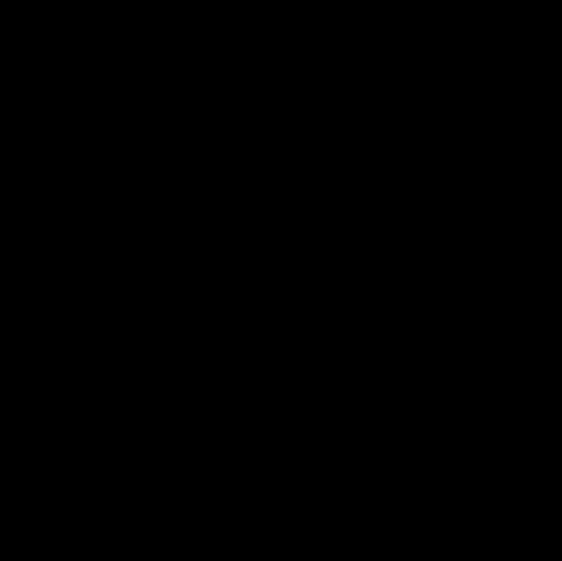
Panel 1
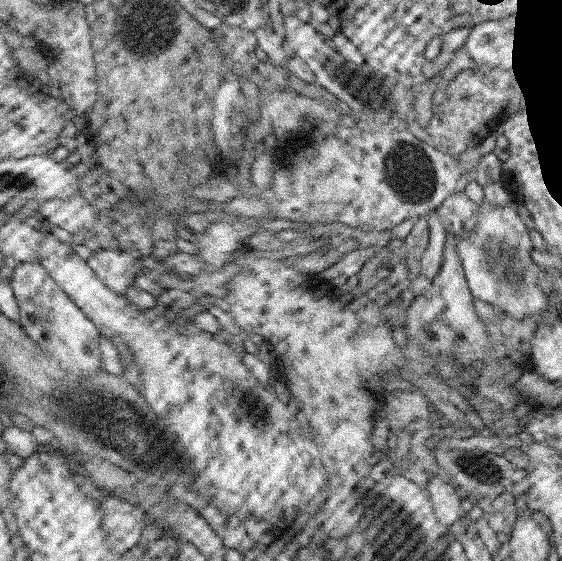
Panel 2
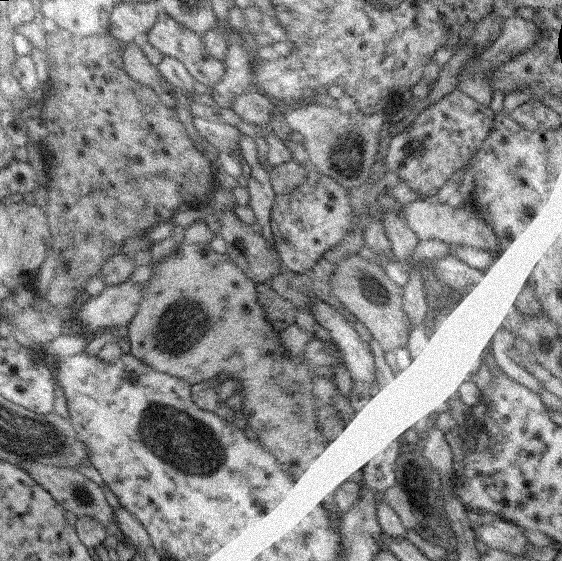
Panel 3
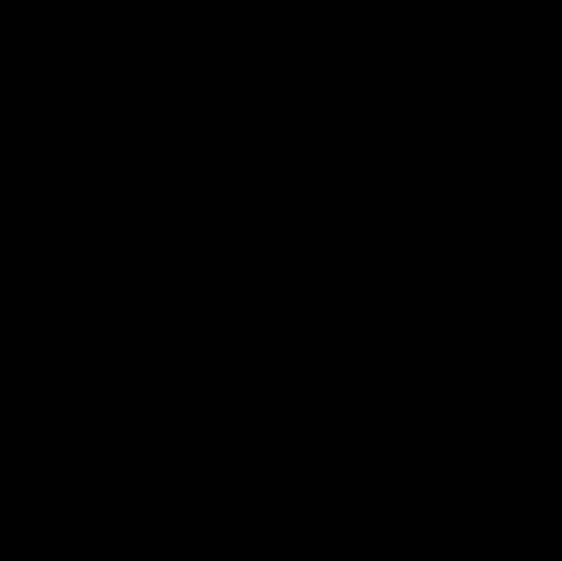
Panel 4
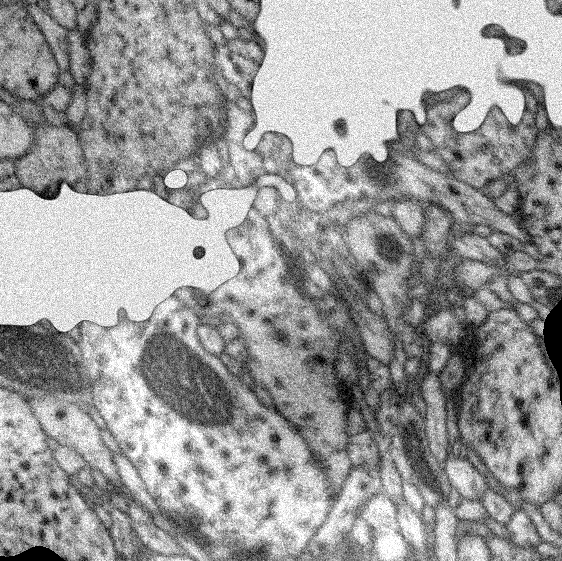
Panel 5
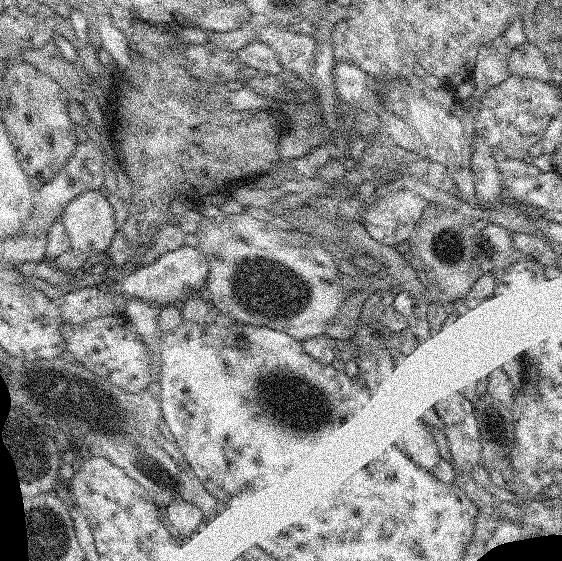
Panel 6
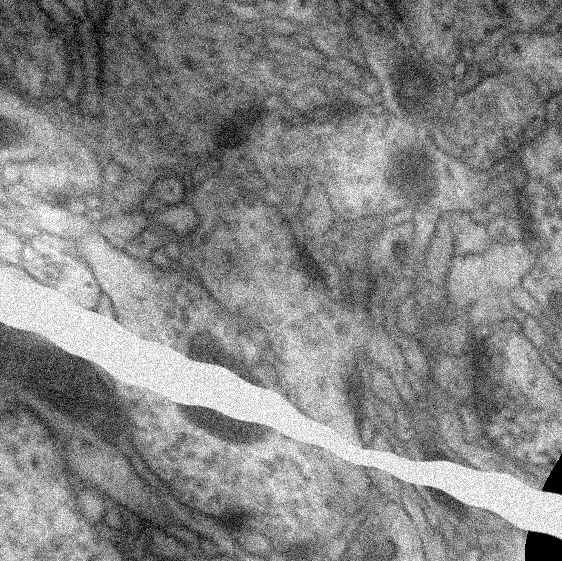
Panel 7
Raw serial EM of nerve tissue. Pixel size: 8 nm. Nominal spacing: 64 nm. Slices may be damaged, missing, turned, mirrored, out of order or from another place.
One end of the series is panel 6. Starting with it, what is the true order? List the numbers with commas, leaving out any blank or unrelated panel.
6, 3, 5, 7, 2

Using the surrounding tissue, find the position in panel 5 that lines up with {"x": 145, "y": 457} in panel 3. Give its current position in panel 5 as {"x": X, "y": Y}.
{"x": 143, "y": 393}

